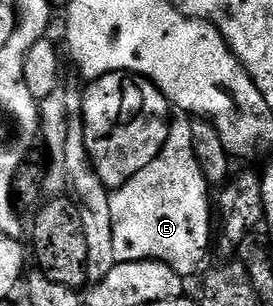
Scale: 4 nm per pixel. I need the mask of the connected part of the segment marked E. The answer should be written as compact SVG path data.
M182 111L176 112L171 118L171 130L167 136L165 147L161 147L161 151L157 155L157 159L153 159L153 163L149 163L149 167L141 167L141 171L137 171L137 175L133 175L133 179L129 179L119 189L111 193L111 210L113 211L113 255L116 262L121 261L164 261L169 267L173 267L173 271L184 275L190 275L195 268L203 261L203 256L207 253L207 248L211 249L213 245L213 197L210 197L207 177L201 171L201 167L197 163L197 155L193 155L193 127L191 122L192 114Z

